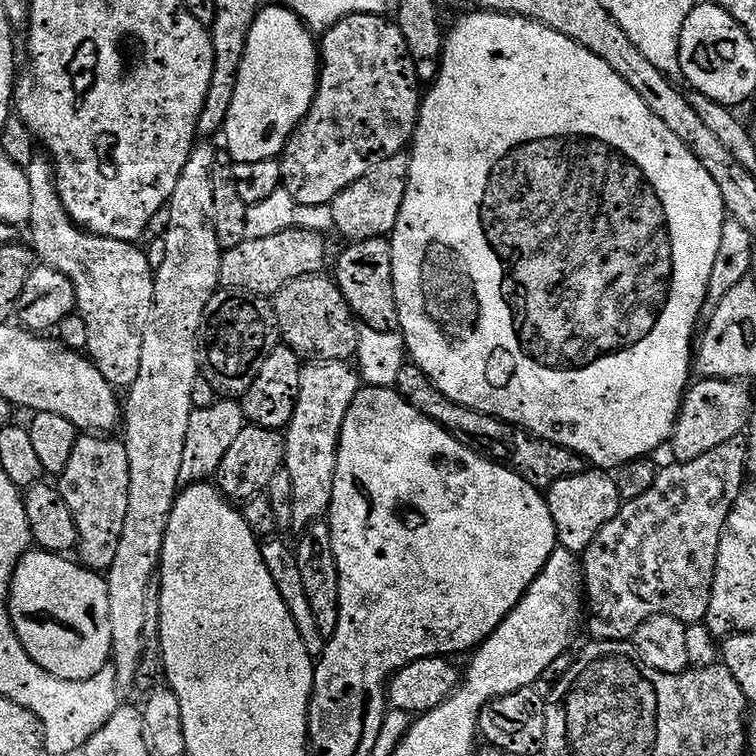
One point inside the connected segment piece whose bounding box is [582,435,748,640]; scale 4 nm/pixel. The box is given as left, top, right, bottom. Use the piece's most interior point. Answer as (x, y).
(657, 557)

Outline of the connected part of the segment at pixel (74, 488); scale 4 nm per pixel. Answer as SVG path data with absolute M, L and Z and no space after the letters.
M84 434L70 454L64 471L59 473L58 487L62 499L74 514L80 535L79 563L93 572L103 573L118 554L122 526L126 524L126 510L130 504L130 458L123 439L108 440L104 434Z

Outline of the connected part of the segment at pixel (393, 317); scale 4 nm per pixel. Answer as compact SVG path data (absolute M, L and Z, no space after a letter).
M384 238L357 240L347 247L336 264L336 272L334 271L336 285L342 290L346 302L367 327L377 330L399 329L400 311L395 294L391 243Z

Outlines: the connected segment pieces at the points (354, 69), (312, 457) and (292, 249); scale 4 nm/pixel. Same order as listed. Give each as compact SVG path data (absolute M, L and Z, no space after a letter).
M354 14L342 18L337 24L331 25L328 32L319 41L320 49L320 81L316 87L316 97L308 111L308 117L296 127L296 133L288 139L288 147L282 153L282 163L280 164L280 175L282 184L286 191L293 196L296 201L306 206L318 206L319 204L331 205L333 198L346 186L358 182L362 174L369 172L378 162L382 162L391 156L401 155L409 147L412 135L416 133L416 123L420 117L420 101L422 99L422 83L419 74L416 72L415 63L412 61L410 50L407 48L406 38L402 38L402 30L399 23L392 24L383 15L371 16L370 14Z
M329 360L309 364L312 365L303 369L294 418L286 429L284 463L286 476L288 472L292 483L293 518L316 522L332 507L342 426L354 398L360 393L362 381L359 371L348 362Z
M287 228L270 234L268 238L244 240L221 255L220 283L224 288L240 288L256 296L275 297L280 288L286 286L286 282L325 271L324 259L328 256L328 248L324 240L321 233L305 228Z

